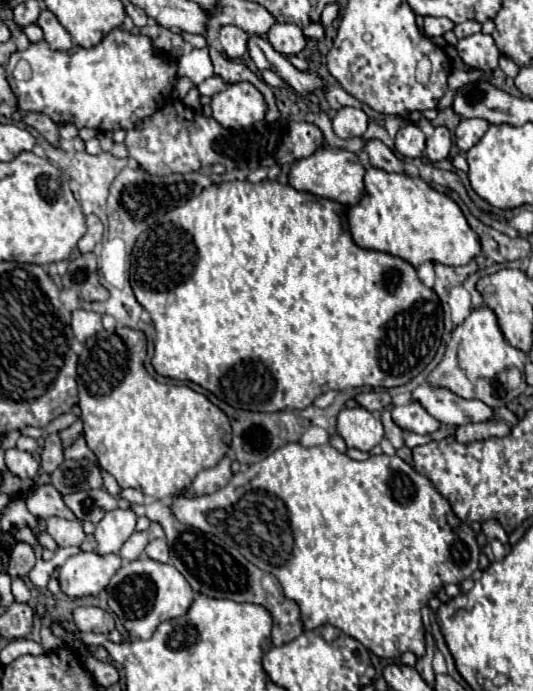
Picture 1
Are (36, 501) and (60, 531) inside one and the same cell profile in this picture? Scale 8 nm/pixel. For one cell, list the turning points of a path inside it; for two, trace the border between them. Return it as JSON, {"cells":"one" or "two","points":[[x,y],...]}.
{"cells":"two","points":[[46,521],[48,518],[51,518],[52,516],[65,518],[71,521],[78,520]]}

